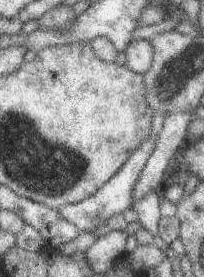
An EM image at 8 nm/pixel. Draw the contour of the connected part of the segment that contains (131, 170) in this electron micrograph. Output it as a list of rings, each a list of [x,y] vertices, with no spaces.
[[[147,137],[139,147],[129,153],[129,157],[125,159],[125,163],[121,165],[121,168],[115,171],[113,177],[102,187],[99,187],[99,190],[96,190],[93,195],[86,199],[59,207],[59,209],[57,209],[57,215],[59,215],[61,219],[71,223],[80,233],[93,231],[95,227],[99,228],[107,217],[111,217],[111,215],[115,215],[115,213],[122,213],[125,209],[130,208],[133,202],[133,197],[131,197],[133,183],[137,181],[137,177],[139,177],[141,169],[143,169],[149,155],[151,155],[155,143],[156,137]]]

